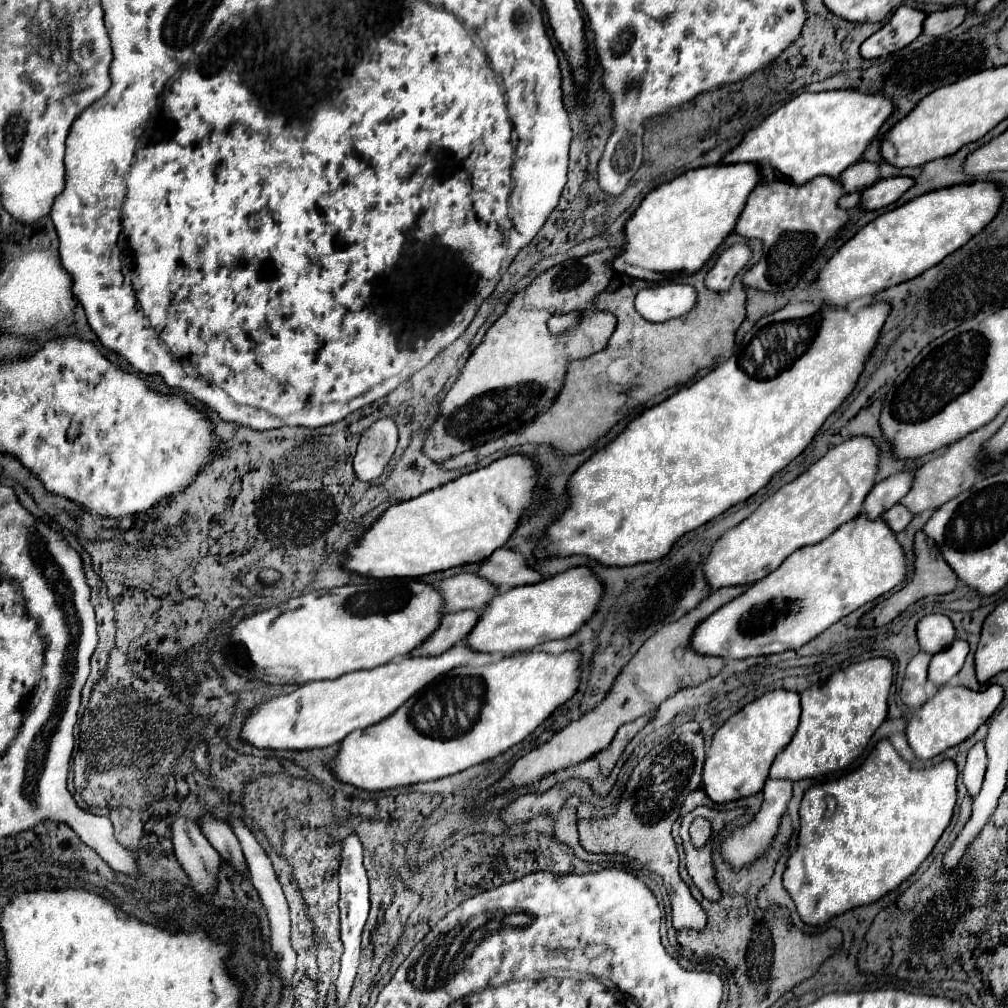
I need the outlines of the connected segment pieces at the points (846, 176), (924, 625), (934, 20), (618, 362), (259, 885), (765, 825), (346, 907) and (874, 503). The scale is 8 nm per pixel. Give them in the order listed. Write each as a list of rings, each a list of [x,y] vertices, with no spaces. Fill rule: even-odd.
[[[859,161],[851,167],[847,167],[847,171],[843,171],[843,175],[839,175],[839,183],[845,189],[845,193],[857,193],[863,191],[865,187],[873,185],[877,181],[877,165],[869,163],[869,161]]]
[[[925,615],[917,623],[917,639],[921,651],[935,655],[953,643],[955,639],[953,623],[945,615]]]
[[[951,5],[945,7],[943,11],[935,11],[931,15],[927,15],[925,23],[923,23],[923,33],[931,35],[931,37],[939,37],[955,27],[959,27],[965,17],[967,17],[967,5]]]
[[[707,265],[697,273],[685,277],[685,281],[693,283],[697,289],[697,307],[687,317],[679,317],[667,323],[649,323],[635,311],[633,299],[637,291],[645,287],[645,281],[615,275],[607,289],[593,301],[593,307],[597,311],[611,311],[619,321],[615,341],[609,347],[615,349],[615,355],[595,355],[583,361],[571,361],[567,365],[563,389],[543,415],[537,415],[529,425],[521,427],[515,433],[509,433],[497,441],[483,443],[471,451],[465,451],[463,455],[455,455],[455,459],[447,459],[447,463],[441,463],[441,467],[461,469],[481,461],[483,457],[499,449],[511,449],[525,443],[553,447],[559,455],[579,453],[595,443],[601,435],[605,435],[635,405],[643,405],[649,397],[659,395],[675,385],[687,383],[697,375],[699,369],[711,367],[721,355],[729,353],[735,347],[735,331],[745,319],[745,289],[741,277],[735,277],[735,283],[725,293],[709,291],[703,285],[705,273]],[[637,363],[643,363],[641,373]]]
[[[229,817],[229,825],[233,829],[233,833],[237,835],[241,847],[243,847],[243,855],[245,855],[245,861],[249,865],[249,873],[251,873],[251,883],[253,887],[257,889],[265,909],[269,911],[269,923],[271,923],[271,947],[273,951],[277,953],[279,957],[279,973],[289,981],[291,975],[295,973],[295,951],[291,947],[291,941],[289,941],[289,907],[287,907],[287,901],[285,901],[285,895],[281,891],[281,885],[275,877],[275,871],[273,871],[273,865],[265,853],[265,849],[259,845],[259,841],[255,839],[255,835],[251,833],[251,829],[237,817]]]
[[[767,779],[765,787],[763,787],[763,797],[765,797],[765,801],[763,801],[759,813],[751,819],[751,823],[747,823],[745,827],[733,829],[721,843],[721,857],[733,871],[749,867],[755,859],[759,859],[759,855],[763,855],[763,851],[767,851],[767,847],[771,847],[771,839],[775,839],[781,817],[785,815],[787,805],[793,797],[793,783],[789,779],[777,779],[777,781]]]
[[[349,835],[343,841],[343,859],[339,867],[339,887],[341,887],[341,897],[339,897],[339,911],[341,911],[341,941],[343,941],[343,955],[341,955],[341,973],[337,979],[337,1003],[343,1005],[345,999],[349,997],[353,979],[357,975],[357,965],[359,965],[359,945],[361,945],[361,931],[367,921],[369,913],[369,885],[367,885],[367,873],[363,867],[363,847],[357,839],[357,835]]]
[[[897,473],[883,481],[879,481],[867,495],[867,501],[863,501],[861,515],[867,515],[867,519],[879,519],[887,509],[891,509],[899,499],[909,491],[913,473]]]

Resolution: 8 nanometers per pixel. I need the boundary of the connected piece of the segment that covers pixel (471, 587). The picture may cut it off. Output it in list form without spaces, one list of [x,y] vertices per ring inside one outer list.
[[[469,573],[443,579],[435,583],[435,589],[443,597],[443,609],[441,609],[443,615],[465,609],[479,611],[495,593],[495,587],[489,581]]]

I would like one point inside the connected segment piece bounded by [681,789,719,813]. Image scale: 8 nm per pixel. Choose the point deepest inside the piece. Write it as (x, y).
(698, 798)

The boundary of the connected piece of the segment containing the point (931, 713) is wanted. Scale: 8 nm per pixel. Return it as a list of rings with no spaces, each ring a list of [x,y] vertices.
[[[943,685],[933,699],[929,699],[915,717],[907,723],[907,739],[915,757],[921,761],[933,759],[939,753],[959,745],[967,737],[971,737],[979,725],[983,725],[993,711],[999,707],[1003,699],[1003,689],[999,685],[989,685],[985,691],[971,691],[967,687],[951,687]]]

